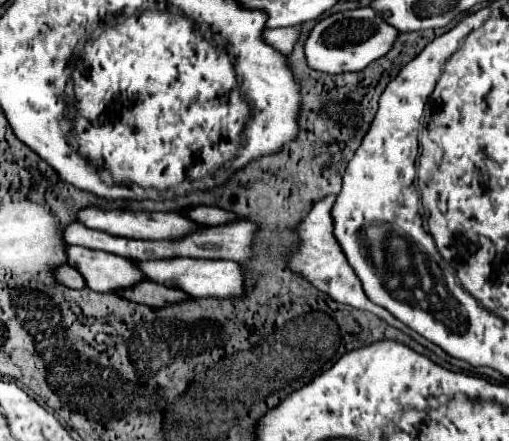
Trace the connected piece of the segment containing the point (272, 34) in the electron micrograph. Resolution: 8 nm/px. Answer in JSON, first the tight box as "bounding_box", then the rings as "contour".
{"bounding_box":[264,27,300,53],"contour":[[[280,27],[280,29],[268,29],[264,33],[264,39],[268,41],[268,45],[280,49],[282,53],[292,53],[296,41],[300,37],[300,29],[298,27]]]}

